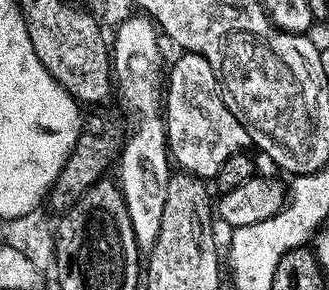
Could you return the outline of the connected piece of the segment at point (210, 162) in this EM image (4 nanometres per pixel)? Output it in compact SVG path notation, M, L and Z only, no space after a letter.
M189 51L183 52L182 57L178 57L174 61L174 66L169 66L168 73L174 76L174 81L167 80L164 85L164 97L169 101L190 101L194 97L194 101L190 101L186 105L186 109L182 109L179 113L169 114L168 132L166 134L166 143L169 145L169 156L172 158L173 164L179 170L186 170L187 173L194 173L203 179L217 178L221 165L233 153L241 153L247 148L248 134L246 126L236 119L236 115L226 105L226 98L222 92L222 85L218 81L218 77L212 71L212 67L208 63L208 59L204 59L198 53Z

